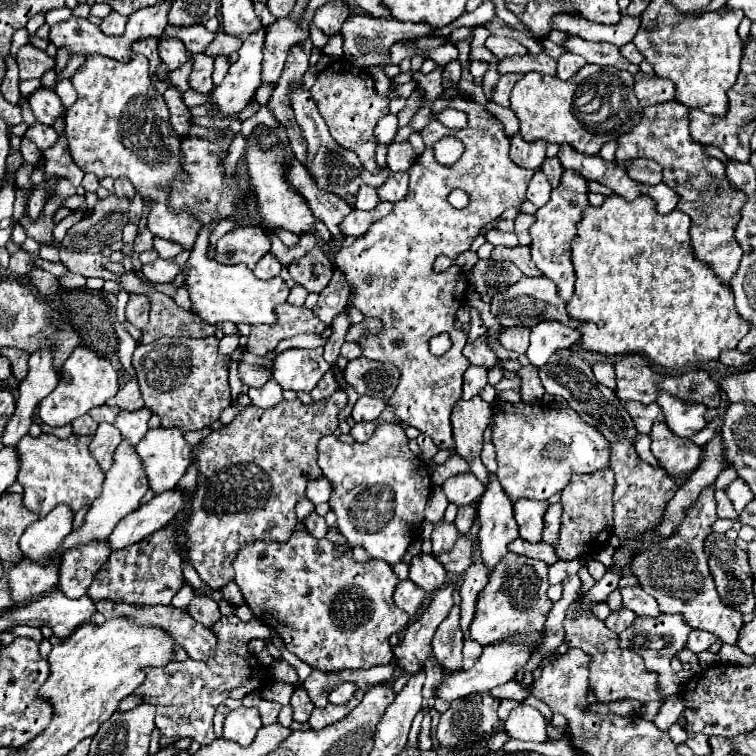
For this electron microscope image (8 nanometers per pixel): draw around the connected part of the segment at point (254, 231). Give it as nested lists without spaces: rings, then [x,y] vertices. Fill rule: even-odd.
[[[240,226],[218,240],[214,260],[220,264],[246,264],[254,268],[256,262],[270,252],[270,236],[264,226]]]

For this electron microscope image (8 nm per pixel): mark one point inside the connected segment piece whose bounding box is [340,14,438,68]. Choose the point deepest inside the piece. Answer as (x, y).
(366, 40)

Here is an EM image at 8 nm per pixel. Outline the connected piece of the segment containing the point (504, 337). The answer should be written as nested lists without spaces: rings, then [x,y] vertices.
[[[504,328],[500,334],[500,342],[508,350],[516,350],[518,354],[524,354],[528,350],[528,336],[530,328]]]

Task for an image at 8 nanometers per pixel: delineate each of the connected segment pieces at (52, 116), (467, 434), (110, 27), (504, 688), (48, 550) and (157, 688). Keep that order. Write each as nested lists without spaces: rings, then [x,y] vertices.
[[[40,86],[38,90],[34,90],[30,96],[28,96],[28,104],[36,116],[38,122],[46,124],[46,126],[52,126],[52,122],[64,114],[64,106],[60,102],[60,98],[56,96],[54,90],[48,90],[44,86]]]
[[[474,396],[468,402],[458,400],[452,410],[452,432],[456,440],[456,452],[470,462],[470,472],[480,478],[482,484],[488,484],[488,470],[480,460],[482,434],[490,426],[492,408],[494,406],[490,402],[484,402],[480,396]]]
[[[110,12],[106,18],[102,18],[102,24],[100,24],[100,30],[104,34],[114,34],[114,36],[120,36],[124,32],[124,26],[126,26],[126,16],[118,16],[118,12]]]
[[[510,680],[510,682],[506,682],[506,684],[502,684],[502,686],[498,686],[498,688],[492,688],[490,690],[496,698],[512,698],[512,700],[518,700],[518,702],[522,702],[524,698],[528,698],[528,694],[522,690],[522,686],[516,682],[516,680]]]
[[[58,504],[48,516],[30,524],[20,538],[24,558],[36,560],[36,564],[52,564],[62,550],[64,536],[72,532],[72,518],[72,510],[66,504]]]
[[[222,616],[220,622],[211,630],[218,638],[216,657],[207,662],[196,662],[191,658],[186,662],[170,662],[162,668],[144,668],[146,680],[134,692],[156,706],[156,726],[162,732],[160,746],[166,746],[180,738],[192,738],[200,744],[212,744],[214,728],[212,716],[216,706],[226,698],[242,698],[254,690],[258,690],[264,682],[268,682],[268,670],[260,666],[256,656],[248,652],[248,642],[252,638],[270,638],[272,630],[252,618],[250,622],[242,622],[238,616]]]

